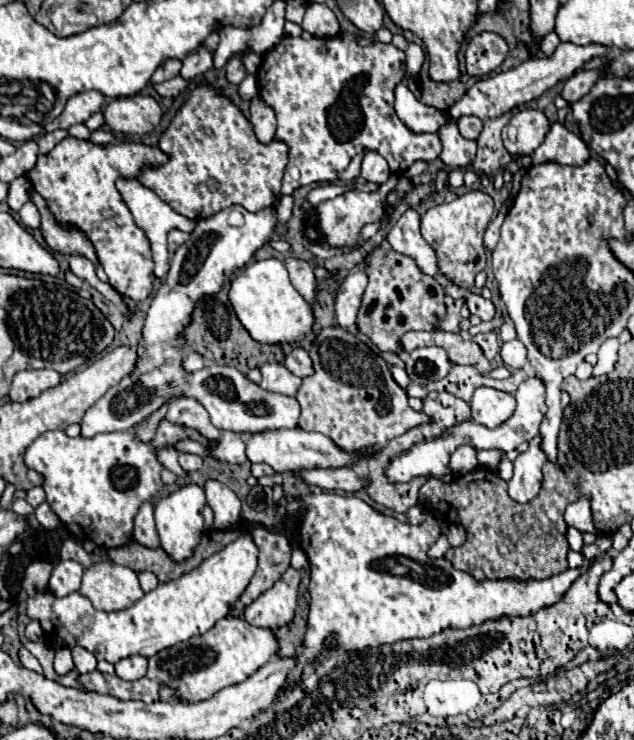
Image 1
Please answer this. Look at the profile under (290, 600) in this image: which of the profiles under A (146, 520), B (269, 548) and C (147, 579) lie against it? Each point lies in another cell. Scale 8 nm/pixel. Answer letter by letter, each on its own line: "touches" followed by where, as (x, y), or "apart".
A: apart
B: touches (256, 597)
C: apart

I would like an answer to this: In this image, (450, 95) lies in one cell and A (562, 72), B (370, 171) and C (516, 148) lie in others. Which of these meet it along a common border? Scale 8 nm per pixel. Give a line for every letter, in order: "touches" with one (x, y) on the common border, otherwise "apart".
A: touches (457, 100)
B: apart
C: apart

